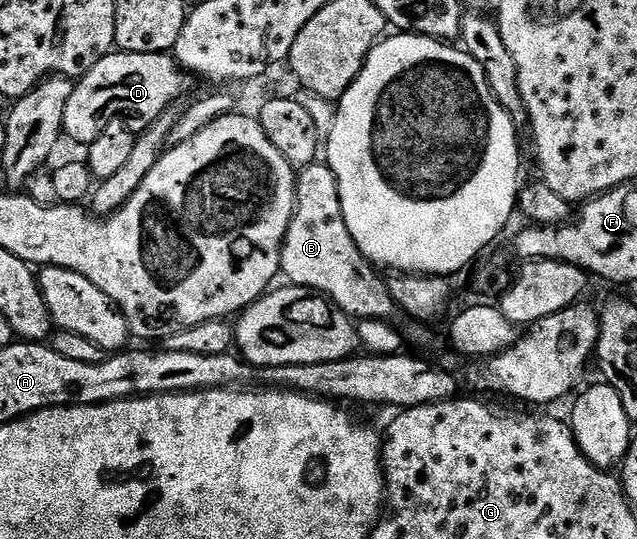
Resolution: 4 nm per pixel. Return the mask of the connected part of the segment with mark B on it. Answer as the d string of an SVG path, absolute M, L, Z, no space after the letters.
M312 164L298 171L295 215L283 241L279 269L290 285L308 286L310 290L326 294L352 320L391 320L397 314L384 277L381 278L380 271L363 257L345 224L337 176L326 164Z

